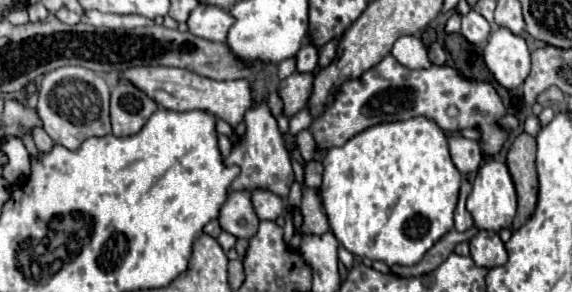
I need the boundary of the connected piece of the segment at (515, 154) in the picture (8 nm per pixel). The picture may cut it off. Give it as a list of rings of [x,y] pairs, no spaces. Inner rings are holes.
[[[522,132],[514,138],[506,154],[506,166],[510,170],[516,196],[518,196],[518,214],[514,218],[514,230],[518,230],[534,212],[538,198],[538,176],[536,176],[536,138]]]

